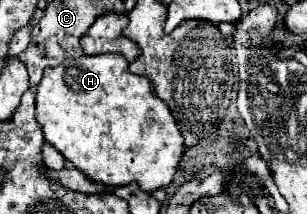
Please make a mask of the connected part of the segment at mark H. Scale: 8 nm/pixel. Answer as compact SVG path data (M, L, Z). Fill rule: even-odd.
M82 55L48 67L36 89L36 121L42 125L44 139L92 181L114 187L136 181L146 193L168 187L174 181L186 149L176 119L154 93L150 79L130 73L126 59L120 55Z

